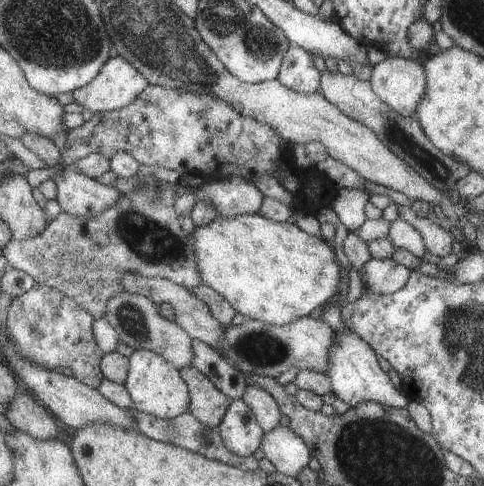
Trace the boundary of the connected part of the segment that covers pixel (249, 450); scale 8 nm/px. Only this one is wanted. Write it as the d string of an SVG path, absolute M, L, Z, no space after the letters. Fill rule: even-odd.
M244 399L232 400L219 427L226 446L241 457L252 455L263 445L266 431Z

